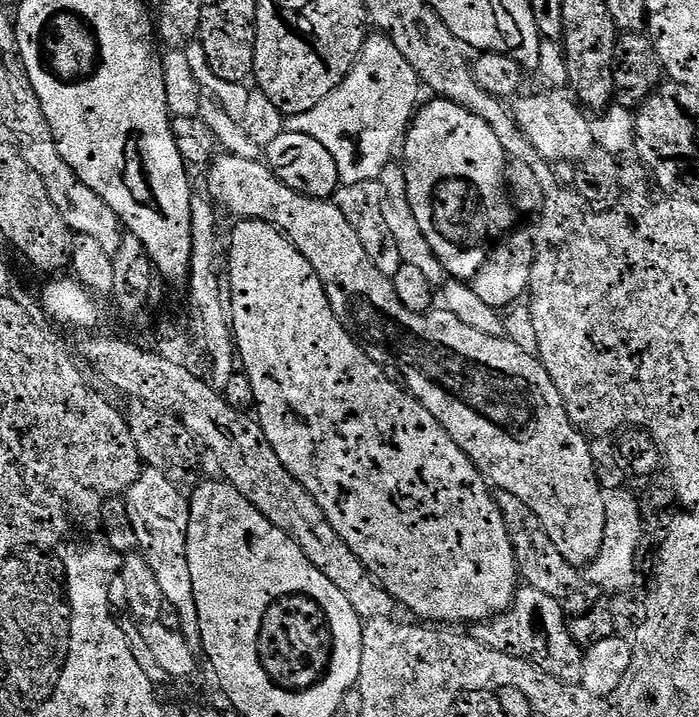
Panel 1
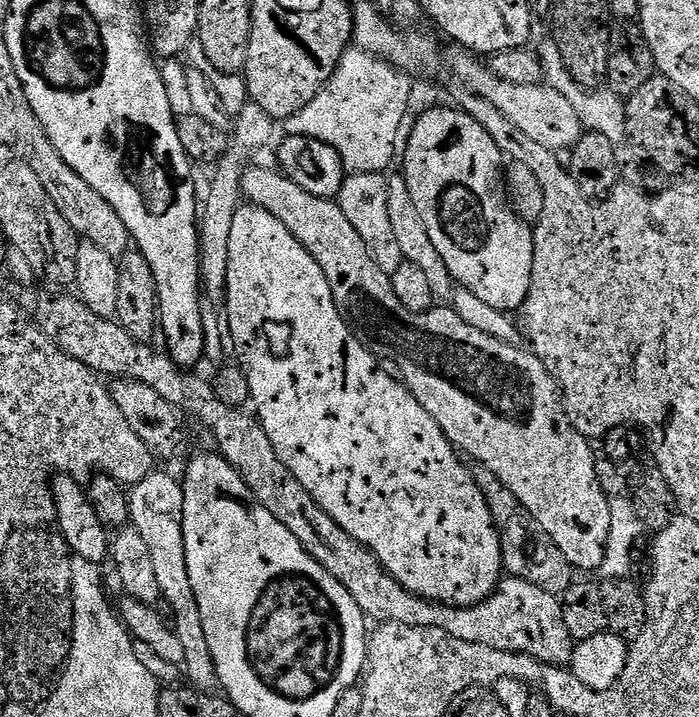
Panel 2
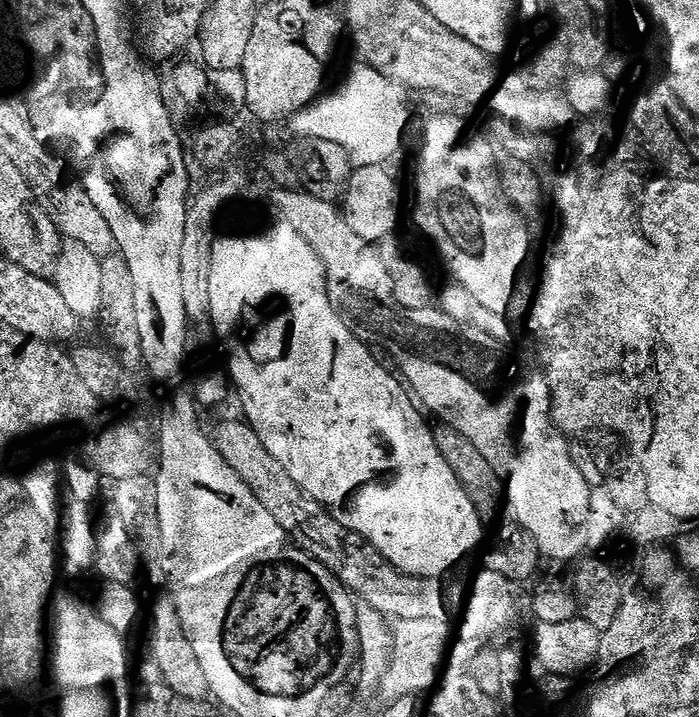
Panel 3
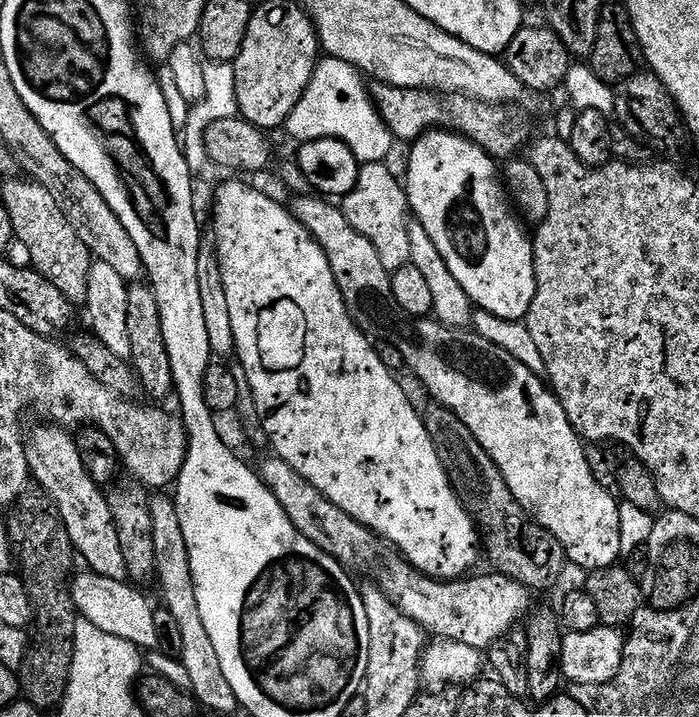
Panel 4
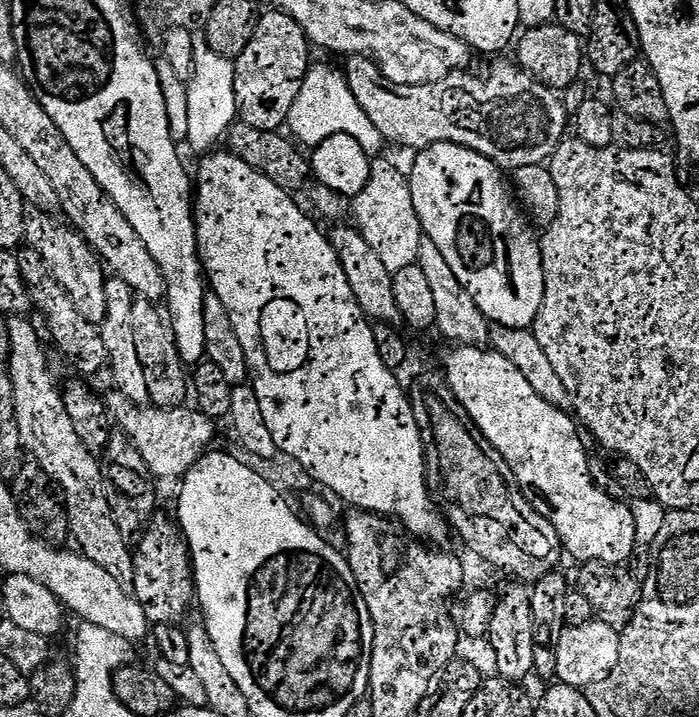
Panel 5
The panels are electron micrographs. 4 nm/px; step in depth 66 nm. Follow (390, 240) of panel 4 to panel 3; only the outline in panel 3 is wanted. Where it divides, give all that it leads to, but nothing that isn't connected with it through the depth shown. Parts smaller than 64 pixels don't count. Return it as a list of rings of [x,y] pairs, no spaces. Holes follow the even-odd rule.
[[[382,165],[356,168],[342,197],[342,211],[346,222],[350,222],[350,230],[354,230],[358,238],[366,238],[368,244],[373,244],[382,262],[395,269],[401,263],[400,240],[396,237],[400,228],[400,188],[388,171]]]

